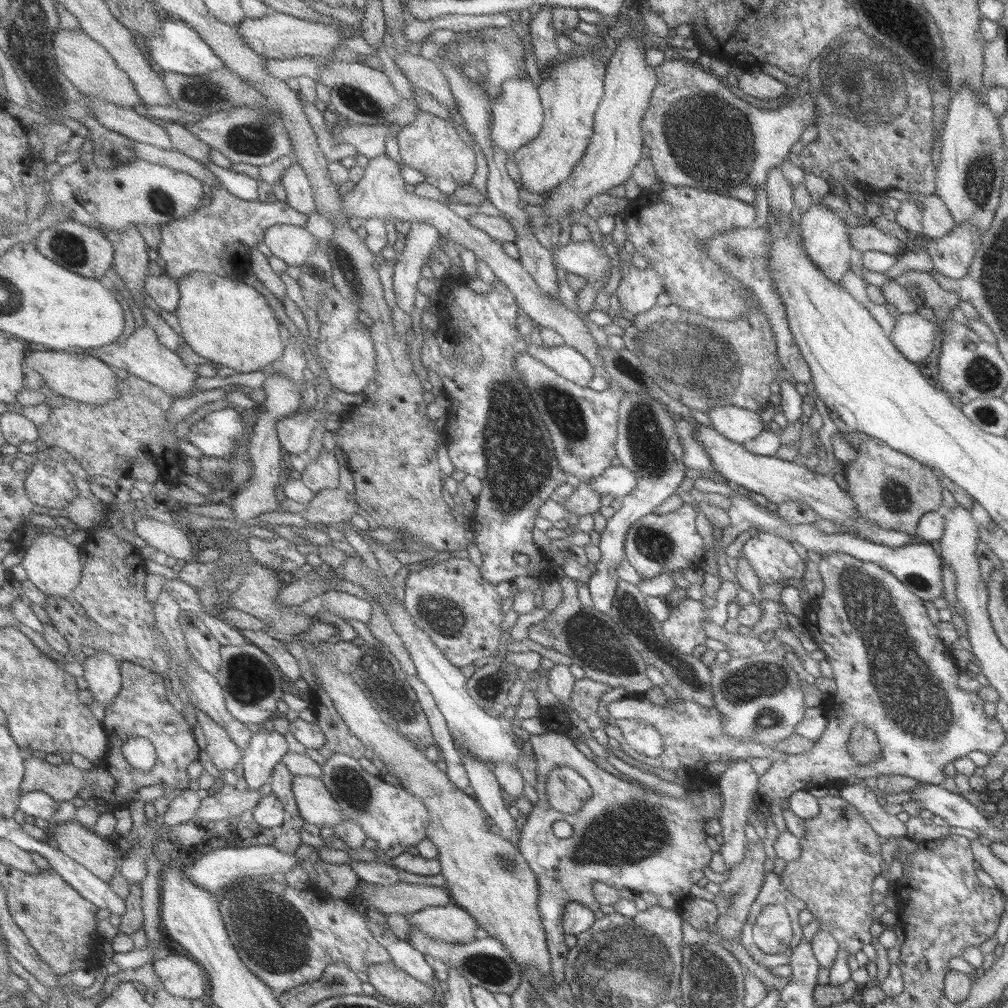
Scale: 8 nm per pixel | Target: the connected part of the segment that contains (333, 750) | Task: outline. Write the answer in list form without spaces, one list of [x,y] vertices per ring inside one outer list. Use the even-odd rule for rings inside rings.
[[[316,681],[317,691],[309,692],[309,708],[316,716],[317,724],[326,735],[327,743],[318,749],[306,749],[316,763],[325,764],[334,754],[348,754],[356,759],[363,758],[367,746],[351,732],[349,726],[343,722],[338,714],[329,693]]]

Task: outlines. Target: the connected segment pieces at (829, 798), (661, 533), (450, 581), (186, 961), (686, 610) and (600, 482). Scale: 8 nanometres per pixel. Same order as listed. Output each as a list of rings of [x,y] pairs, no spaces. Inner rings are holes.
[[[827,794],[816,801],[818,813],[813,818],[803,821],[804,835],[803,838],[798,839],[799,856],[790,863],[786,863],[779,876],[779,882],[793,896],[802,900],[804,908],[811,912],[813,920],[819,920],[818,930],[831,934],[837,941],[839,949],[844,948],[848,954],[855,954],[863,945],[873,940],[869,934],[869,925],[873,920],[871,886],[874,877],[882,870],[880,841],[876,832],[859,816],[856,808],[847,804],[847,801],[841,797]]]
[[[683,503],[679,510],[665,514],[651,513],[642,516],[629,529],[625,556],[642,579],[658,577],[671,571],[696,569],[704,556],[704,542],[695,532],[695,509]]]
[[[449,558],[446,561],[424,567],[414,567],[405,579],[405,589],[403,603],[411,614],[413,622],[419,630],[423,630],[433,642],[454,663],[455,666],[466,667],[473,665],[475,660],[485,657],[498,659],[499,646],[501,646],[501,622],[504,615],[501,608],[501,596],[498,586],[489,583],[482,574],[479,566],[475,566],[471,560],[464,558]]]
[[[166,953],[153,963],[161,982],[177,998],[191,1000],[208,998],[207,971],[191,957]]]
[[[723,581],[716,595],[717,602],[711,608],[703,606],[699,601],[687,599],[681,601],[679,605],[669,605],[667,603],[667,606],[669,606],[669,618],[661,626],[671,645],[685,655],[690,655],[695,646],[703,645],[706,640],[705,634],[703,634],[703,638],[695,635],[698,626],[701,627],[703,621],[709,621],[709,623],[723,627],[726,622],[726,608],[729,603],[736,599],[737,590],[739,590],[739,586],[736,583]]]
[[[623,465],[610,466],[599,478],[587,482],[591,488],[597,489],[603,496],[612,494],[616,498],[627,496],[638,485],[635,472]]]

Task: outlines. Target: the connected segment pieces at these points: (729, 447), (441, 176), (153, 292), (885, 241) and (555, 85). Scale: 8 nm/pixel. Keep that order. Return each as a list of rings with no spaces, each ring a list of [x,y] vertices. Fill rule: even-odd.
[[[698,424],[692,435],[702,446],[704,453],[707,453],[713,468],[722,476],[723,480],[737,485],[743,492],[761,494],[767,501],[776,505],[782,502],[800,502],[808,506],[815,516],[832,522],[833,526],[840,526],[847,534],[873,544],[899,548],[916,541],[914,535],[898,530],[885,530],[859,518],[851,497],[839,488],[833,481],[833,477],[829,475],[815,473],[794,460],[784,461],[779,455],[771,457],[751,454],[751,451],[745,450],[739,443],[731,442],[730,439],[720,435],[718,431],[701,424]]]
[[[422,112],[417,122],[402,128],[397,139],[402,163],[419,170],[429,185],[437,187],[446,196],[454,195],[459,188],[471,184],[477,170],[477,156],[472,146],[461,140],[455,122]]]
[[[149,274],[145,282],[145,292],[154,302],[167,312],[177,312],[182,297],[179,283],[169,275]]]
[[[873,225],[848,227],[848,240],[853,253],[859,254],[874,251],[899,256],[905,247],[897,238],[879,231]]]
[[[590,48],[586,54],[553,66],[549,73],[543,75],[543,81],[538,87],[545,108],[542,134],[513,155],[521,174],[521,189],[529,193],[547,196],[574,174],[575,166],[578,166],[590,149],[591,138],[594,137],[595,114],[605,93],[608,54],[603,48]]]

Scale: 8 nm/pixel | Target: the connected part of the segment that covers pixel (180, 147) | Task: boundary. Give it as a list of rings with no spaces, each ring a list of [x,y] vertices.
[[[161,121],[160,123],[170,135],[173,149],[183,152],[203,165],[211,163],[211,148],[199,138],[195,138],[187,126],[183,126],[180,122]]]

